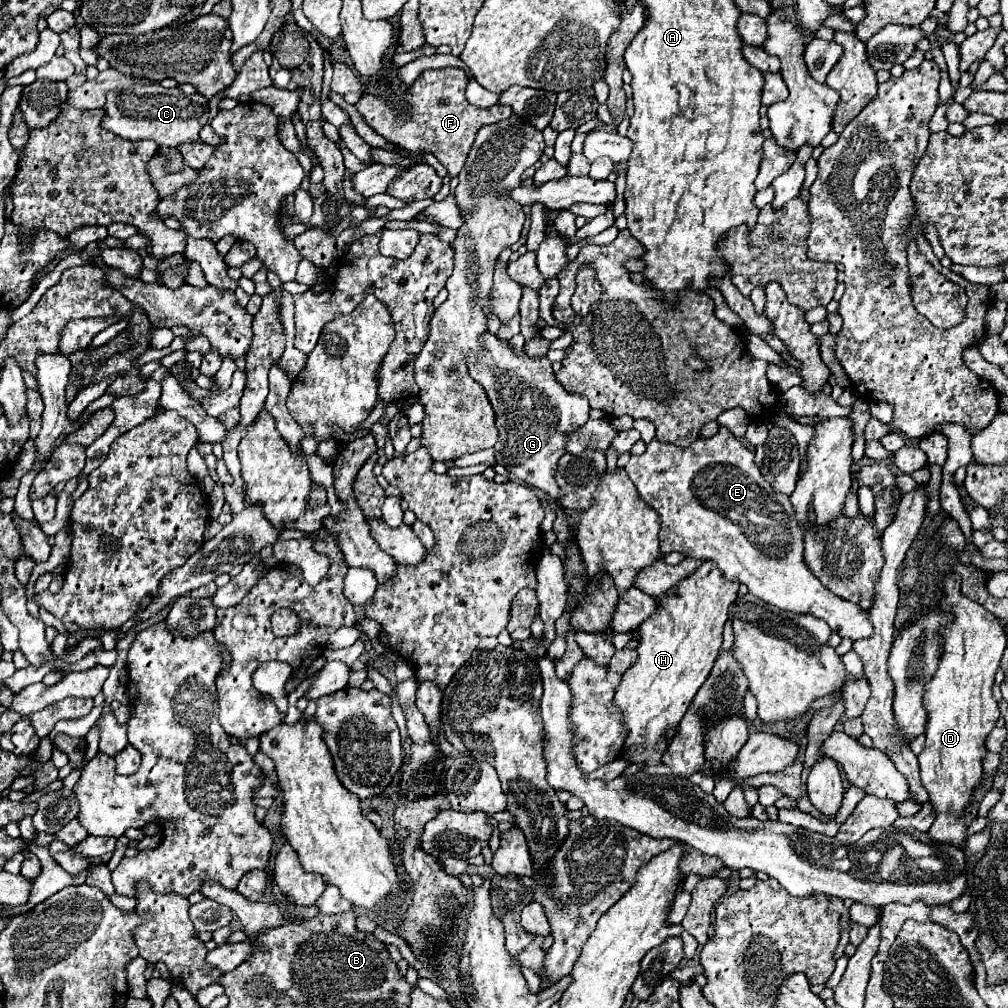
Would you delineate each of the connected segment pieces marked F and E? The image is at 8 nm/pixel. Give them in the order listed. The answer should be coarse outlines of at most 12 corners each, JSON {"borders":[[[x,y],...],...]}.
{"borders":[[[430,69],[406,111],[362,97],[386,141],[430,151],[456,177],[482,125],[512,107],[466,99],[464,69]],[[728,427],[652,441],[626,473],[660,551],[762,601],[872,625],[804,563],[790,499]]]}

